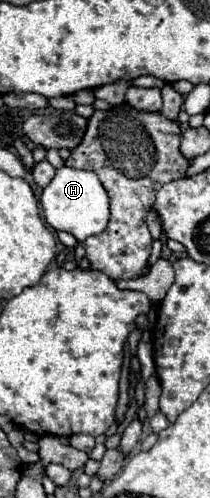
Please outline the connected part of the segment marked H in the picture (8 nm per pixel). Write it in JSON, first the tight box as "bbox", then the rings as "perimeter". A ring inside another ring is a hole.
{"bbox":[41,166,109,242],"perimeter":[[[61,166],[55,174],[55,178],[43,188],[41,194],[41,206],[43,214],[49,226],[53,226],[57,232],[69,232],[79,242],[87,240],[89,236],[101,234],[107,228],[109,222],[109,196],[99,182],[97,174],[91,170],[77,170],[69,166]]]}

